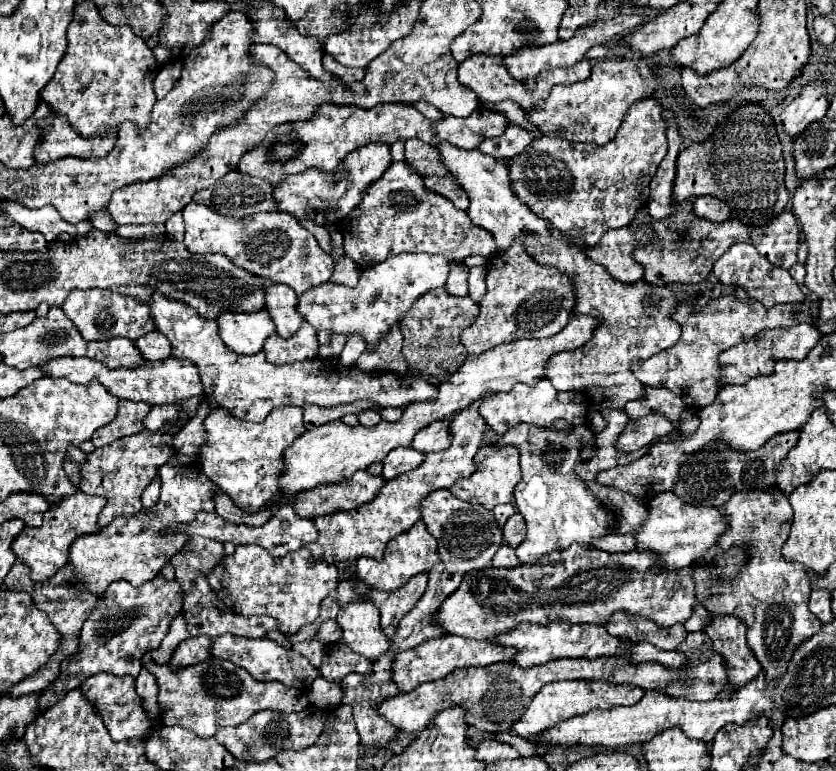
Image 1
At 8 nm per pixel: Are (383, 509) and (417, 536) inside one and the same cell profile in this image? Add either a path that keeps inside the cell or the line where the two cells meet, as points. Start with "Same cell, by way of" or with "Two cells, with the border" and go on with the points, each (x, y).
Two cells, with the border (357, 562), (361, 558), (382, 560), (387, 544), (398, 535), (404, 534), (408, 529), (411, 529), (420, 519)

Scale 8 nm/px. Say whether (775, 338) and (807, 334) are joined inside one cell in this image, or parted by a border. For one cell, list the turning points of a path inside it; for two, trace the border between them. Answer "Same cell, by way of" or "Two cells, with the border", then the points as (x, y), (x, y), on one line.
Same cell, by way of (807, 332)

